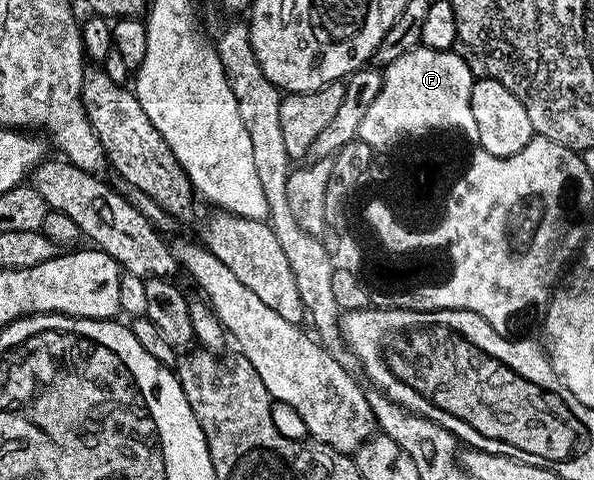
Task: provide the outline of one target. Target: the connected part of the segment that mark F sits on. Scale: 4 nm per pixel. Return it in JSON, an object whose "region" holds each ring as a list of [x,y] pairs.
{"region":[[[420,44],[405,52],[405,56],[397,56],[397,60],[383,70],[381,92],[377,92],[377,100],[369,104],[358,137],[373,147],[403,131],[419,130],[423,126],[462,126],[467,133],[475,135],[477,124],[471,107],[475,80],[467,61],[454,49],[434,50]]]}

